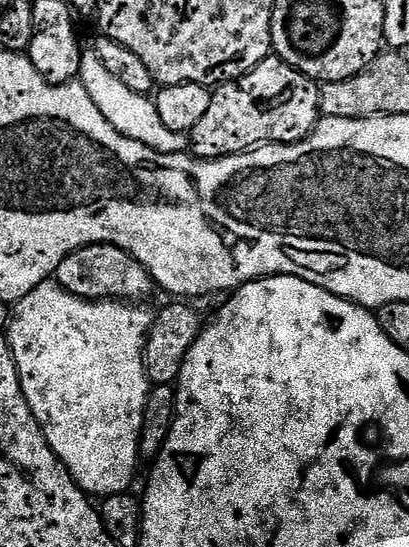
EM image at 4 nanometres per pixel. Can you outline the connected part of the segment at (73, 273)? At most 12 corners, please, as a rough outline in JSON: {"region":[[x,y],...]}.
{"region":[[90,244],[61,262],[84,300],[143,302],[155,283],[127,251]]}

